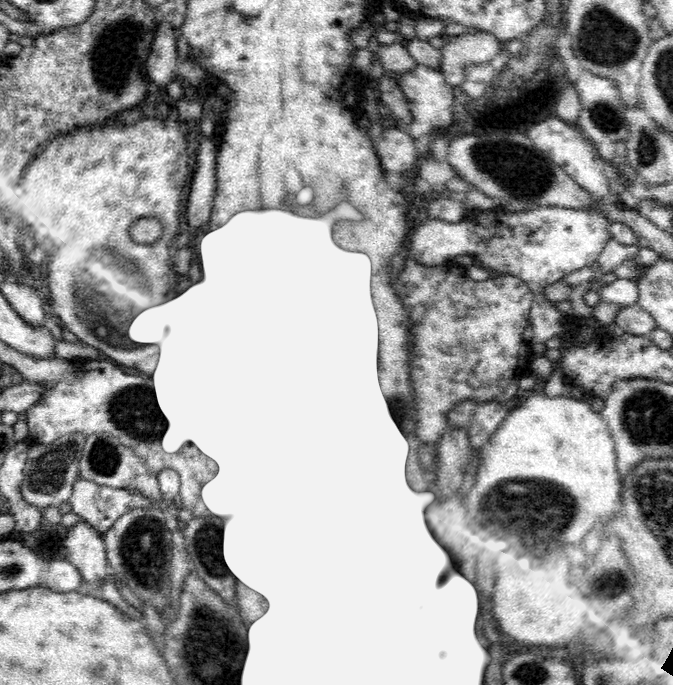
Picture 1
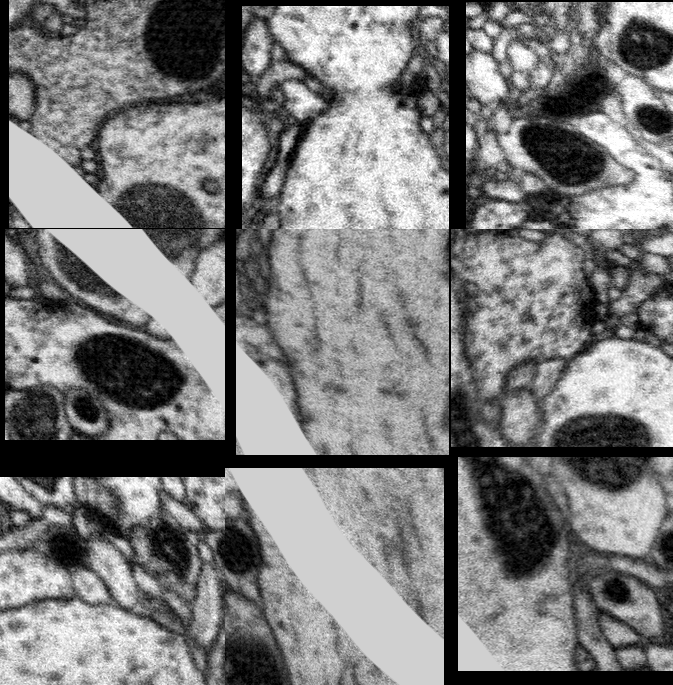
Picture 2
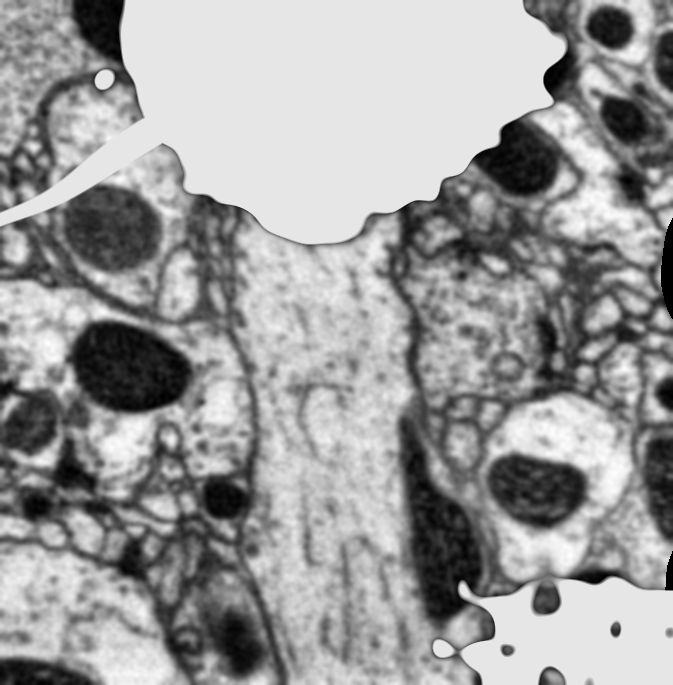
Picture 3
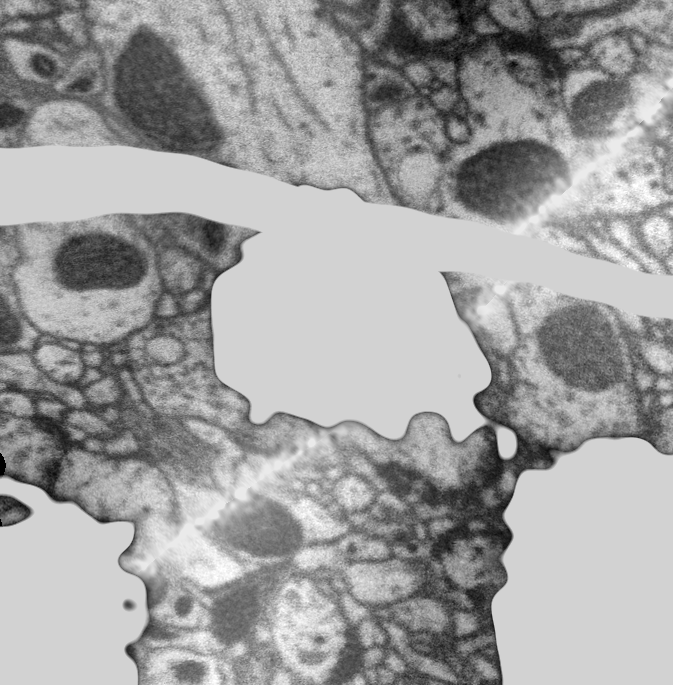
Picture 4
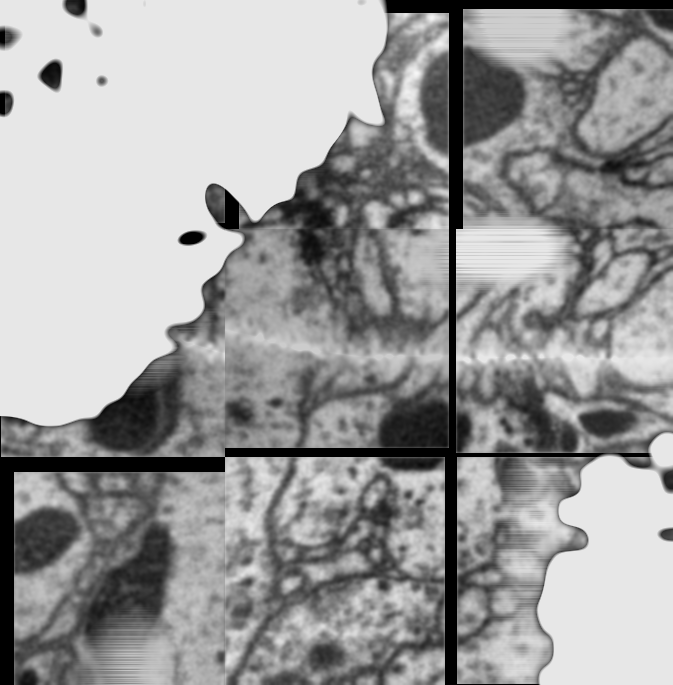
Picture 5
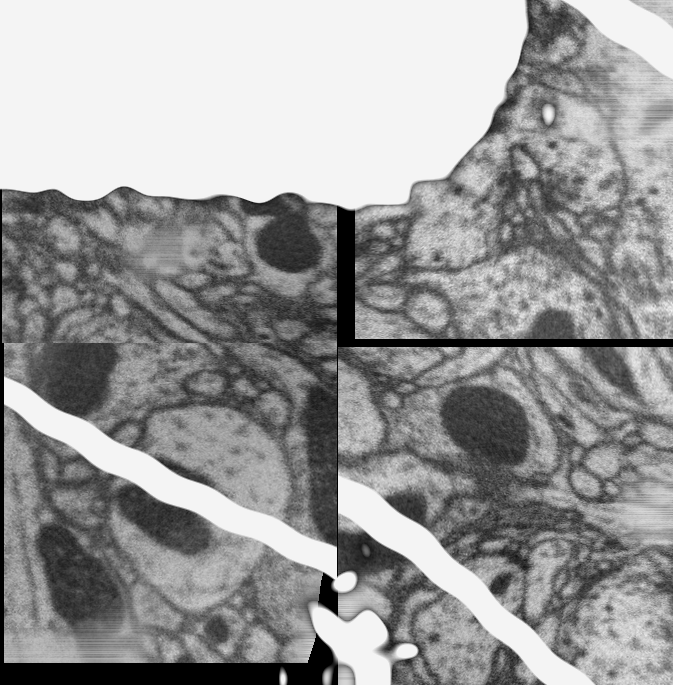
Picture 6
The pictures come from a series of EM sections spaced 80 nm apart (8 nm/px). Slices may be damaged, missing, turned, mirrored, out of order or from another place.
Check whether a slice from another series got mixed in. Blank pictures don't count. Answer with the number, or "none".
none

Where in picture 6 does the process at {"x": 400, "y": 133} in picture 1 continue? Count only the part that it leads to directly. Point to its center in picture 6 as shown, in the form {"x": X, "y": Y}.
{"x": 64, "y": 238}

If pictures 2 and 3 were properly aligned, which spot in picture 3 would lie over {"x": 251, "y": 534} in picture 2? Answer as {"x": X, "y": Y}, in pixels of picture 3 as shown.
{"x": 238, "y": 486}

